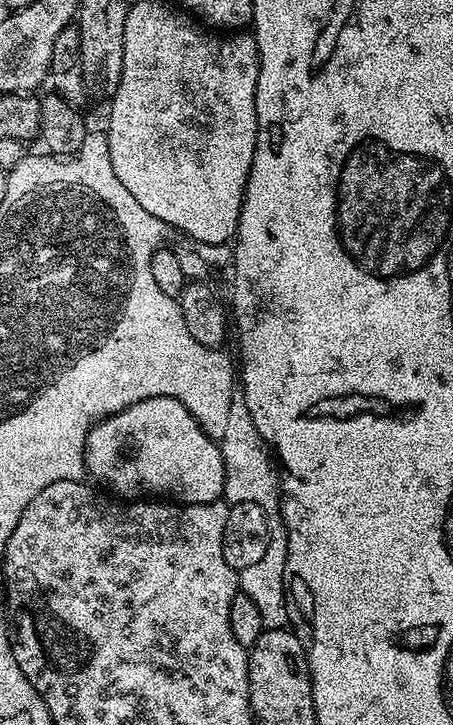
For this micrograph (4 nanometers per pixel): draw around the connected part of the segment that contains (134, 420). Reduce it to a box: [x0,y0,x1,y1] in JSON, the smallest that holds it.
[84,396,226,504]

